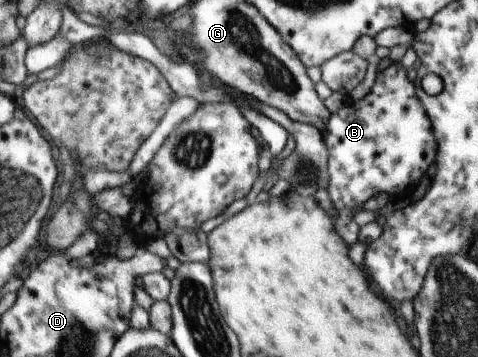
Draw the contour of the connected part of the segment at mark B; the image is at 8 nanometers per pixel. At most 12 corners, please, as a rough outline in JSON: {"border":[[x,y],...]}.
{"border":[[400,63],[321,132],[335,231],[370,196],[416,186],[436,156]]}

